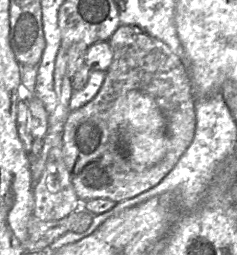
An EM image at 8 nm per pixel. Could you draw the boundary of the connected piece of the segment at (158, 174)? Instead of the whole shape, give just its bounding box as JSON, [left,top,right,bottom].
[62,25,195,204]

